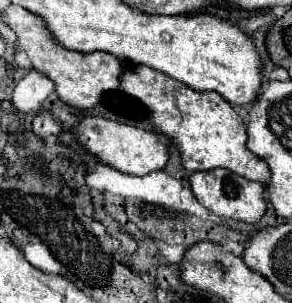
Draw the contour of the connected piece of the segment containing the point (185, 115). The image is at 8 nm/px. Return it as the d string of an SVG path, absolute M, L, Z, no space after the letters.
M137 65L135 69L123 73L121 91L147 105L157 129L179 145L187 173L223 167L237 175L243 175L245 179L269 185L271 173L267 163L247 149L247 127L243 129L241 117L219 93L193 91L185 83L143 65Z

